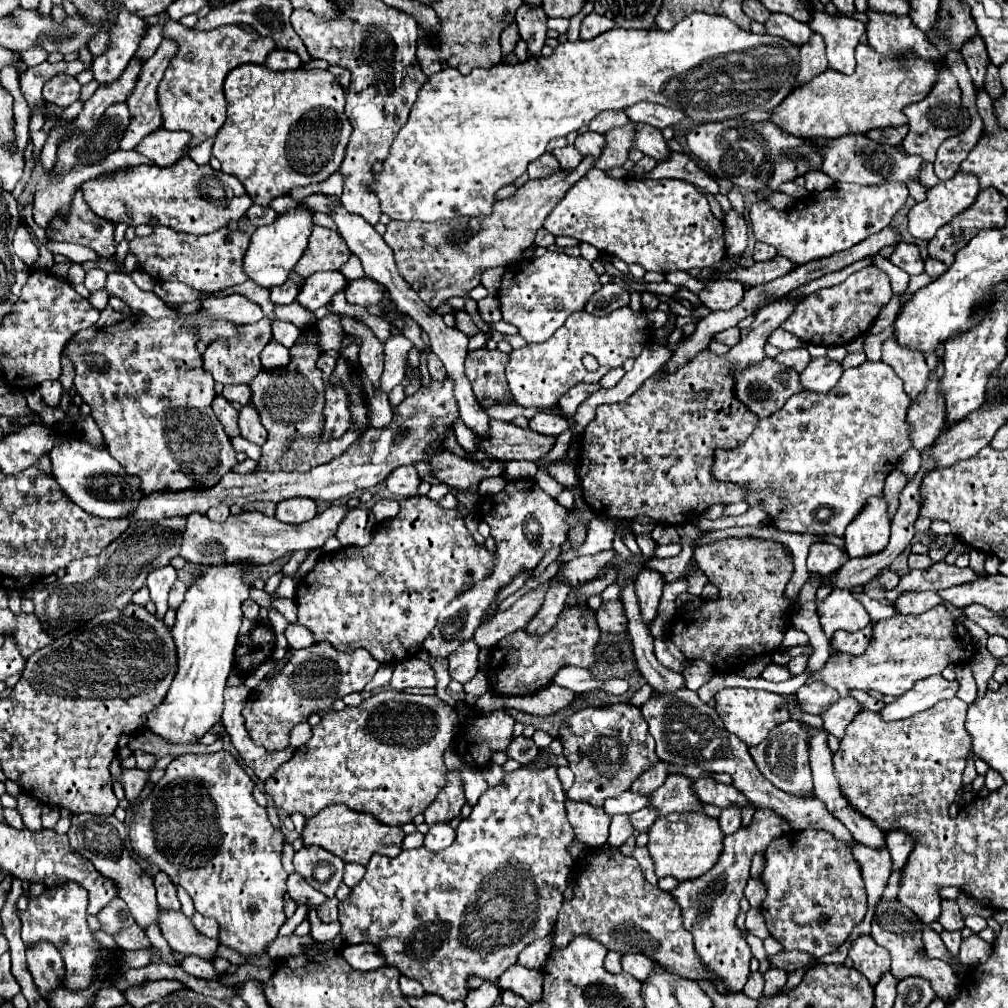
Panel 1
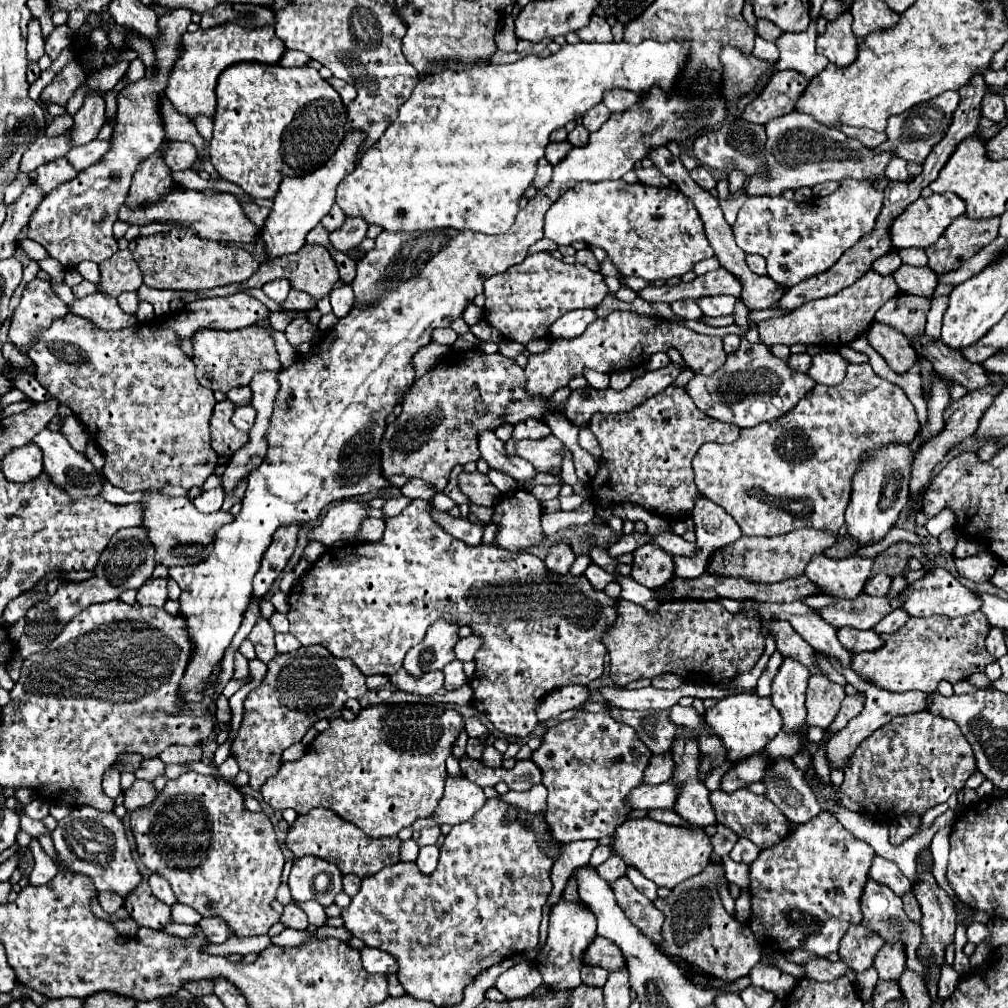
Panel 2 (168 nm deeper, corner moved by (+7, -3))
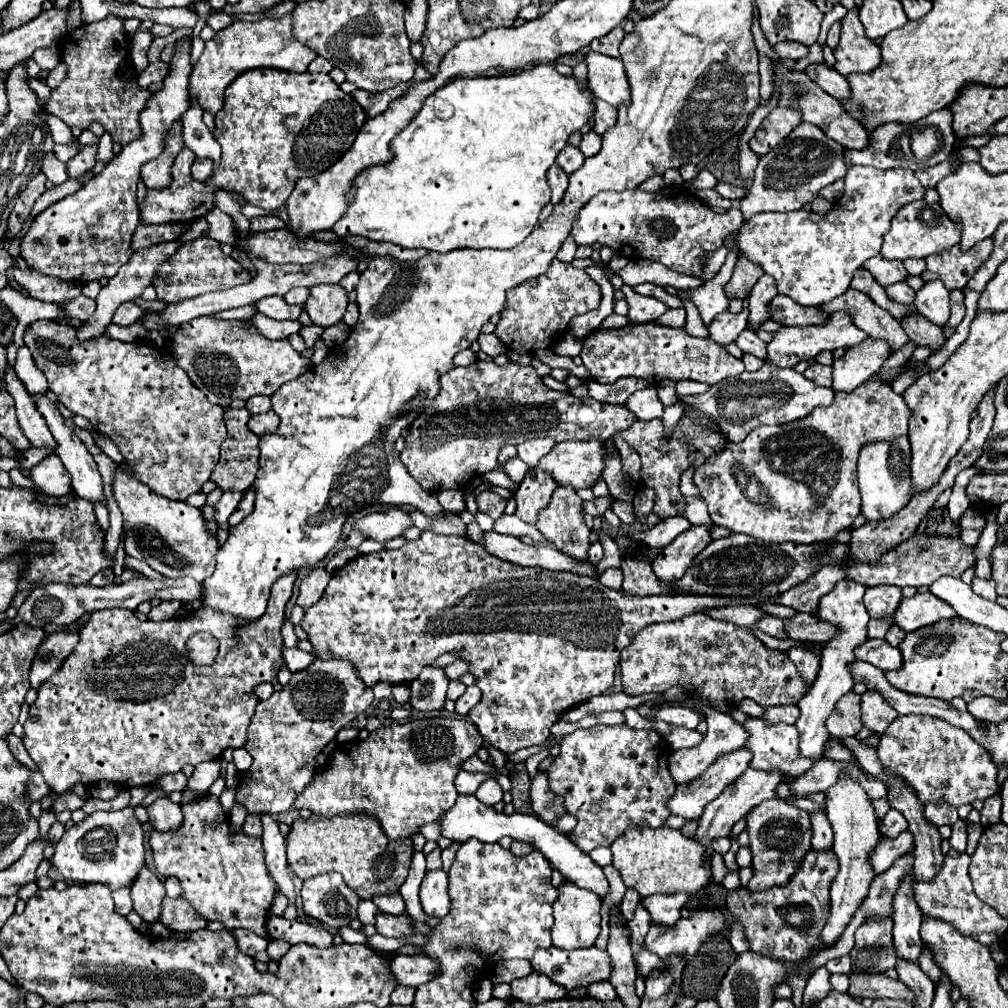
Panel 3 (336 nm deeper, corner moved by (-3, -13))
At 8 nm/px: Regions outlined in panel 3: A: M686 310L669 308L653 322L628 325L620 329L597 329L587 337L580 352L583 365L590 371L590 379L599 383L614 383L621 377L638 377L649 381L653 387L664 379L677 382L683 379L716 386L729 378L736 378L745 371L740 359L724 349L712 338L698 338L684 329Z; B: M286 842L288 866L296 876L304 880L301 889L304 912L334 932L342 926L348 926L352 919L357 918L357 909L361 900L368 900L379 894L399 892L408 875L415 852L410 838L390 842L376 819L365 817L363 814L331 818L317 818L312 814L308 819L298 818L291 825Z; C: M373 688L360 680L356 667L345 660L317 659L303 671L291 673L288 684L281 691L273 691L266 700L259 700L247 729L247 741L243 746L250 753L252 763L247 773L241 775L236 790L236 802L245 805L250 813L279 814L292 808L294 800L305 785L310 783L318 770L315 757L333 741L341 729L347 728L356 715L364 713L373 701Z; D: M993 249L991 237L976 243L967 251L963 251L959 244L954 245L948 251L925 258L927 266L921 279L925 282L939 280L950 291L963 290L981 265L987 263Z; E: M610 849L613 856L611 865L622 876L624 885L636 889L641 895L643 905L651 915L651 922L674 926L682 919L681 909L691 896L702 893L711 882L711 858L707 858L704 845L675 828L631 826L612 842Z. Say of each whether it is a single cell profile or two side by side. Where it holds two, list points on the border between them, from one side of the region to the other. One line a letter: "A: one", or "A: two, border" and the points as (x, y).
A: two, border (653, 321), (675, 328), (682, 328)
B: two, border (304, 880), (323, 872), (337, 871), (361, 899)
C: one
D: one
E: two, border (690, 896), (682, 892), (672, 894), (654, 893), (643, 899)

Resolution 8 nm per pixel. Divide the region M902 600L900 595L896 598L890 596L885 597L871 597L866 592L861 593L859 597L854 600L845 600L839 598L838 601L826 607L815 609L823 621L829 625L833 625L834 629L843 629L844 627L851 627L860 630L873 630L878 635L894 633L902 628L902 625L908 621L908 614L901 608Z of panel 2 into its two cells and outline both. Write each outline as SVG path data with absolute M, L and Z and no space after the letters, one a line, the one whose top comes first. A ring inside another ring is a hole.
M866 592L861 593L859 597L855 597L854 600L845 600L839 598L838 601L826 607L815 609L823 621L826 621L829 625L833 625L834 629L843 629L844 627L851 627L860 630L873 630L874 624L879 623L885 615L891 613L895 609L901 608L902 600L900 595L896 598L890 596L885 597L871 597Z
M895 609L885 615L879 623L874 624L873 631L878 635L894 633L894 631L898 631L898 629L902 628L902 625L906 624L908 618L909 616L904 609Z

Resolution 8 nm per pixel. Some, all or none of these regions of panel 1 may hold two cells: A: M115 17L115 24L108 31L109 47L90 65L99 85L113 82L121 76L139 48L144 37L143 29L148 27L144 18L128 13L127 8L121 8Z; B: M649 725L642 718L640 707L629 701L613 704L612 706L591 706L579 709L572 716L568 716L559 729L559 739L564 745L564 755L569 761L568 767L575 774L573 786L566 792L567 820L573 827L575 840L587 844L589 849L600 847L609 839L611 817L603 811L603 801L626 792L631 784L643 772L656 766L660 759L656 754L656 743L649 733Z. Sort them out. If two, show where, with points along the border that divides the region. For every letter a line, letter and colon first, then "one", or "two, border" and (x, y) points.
A: one
B: two, border (568, 799), (587, 801), (594, 806), (601, 807)

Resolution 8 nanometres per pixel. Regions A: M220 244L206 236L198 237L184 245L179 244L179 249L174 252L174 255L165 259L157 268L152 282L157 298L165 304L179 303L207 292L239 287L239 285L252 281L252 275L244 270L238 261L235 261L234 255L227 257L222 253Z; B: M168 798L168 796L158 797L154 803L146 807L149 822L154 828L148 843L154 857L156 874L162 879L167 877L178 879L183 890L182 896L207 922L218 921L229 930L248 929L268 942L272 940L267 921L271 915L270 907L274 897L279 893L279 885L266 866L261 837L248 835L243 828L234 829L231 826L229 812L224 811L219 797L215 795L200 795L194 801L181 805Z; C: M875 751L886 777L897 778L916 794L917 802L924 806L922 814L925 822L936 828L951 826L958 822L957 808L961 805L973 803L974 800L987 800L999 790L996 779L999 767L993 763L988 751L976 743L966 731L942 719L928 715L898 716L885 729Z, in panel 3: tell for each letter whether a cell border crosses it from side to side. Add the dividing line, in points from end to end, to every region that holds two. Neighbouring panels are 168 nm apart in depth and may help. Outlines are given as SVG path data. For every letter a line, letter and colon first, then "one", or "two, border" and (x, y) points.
A: one
B: two, border (181, 805), (180, 813), (182, 818), (178, 826), (171, 830), (154, 829)
C: two, border (924, 806), (928, 803), (943, 801), (956, 808)

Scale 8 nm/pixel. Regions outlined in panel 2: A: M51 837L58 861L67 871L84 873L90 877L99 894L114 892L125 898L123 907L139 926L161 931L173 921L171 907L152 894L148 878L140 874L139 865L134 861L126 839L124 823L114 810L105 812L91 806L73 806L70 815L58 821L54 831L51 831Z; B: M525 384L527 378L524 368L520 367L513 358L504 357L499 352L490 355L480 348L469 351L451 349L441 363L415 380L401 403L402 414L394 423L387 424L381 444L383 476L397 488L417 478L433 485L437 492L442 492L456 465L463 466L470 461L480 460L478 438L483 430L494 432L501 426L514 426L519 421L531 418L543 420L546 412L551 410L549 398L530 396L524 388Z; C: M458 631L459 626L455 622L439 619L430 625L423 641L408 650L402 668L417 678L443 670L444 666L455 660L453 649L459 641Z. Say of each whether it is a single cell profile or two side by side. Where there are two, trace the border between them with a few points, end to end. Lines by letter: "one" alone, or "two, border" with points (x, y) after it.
A: two, border (142, 876), (140, 882), (125, 898)
B: one
C: one

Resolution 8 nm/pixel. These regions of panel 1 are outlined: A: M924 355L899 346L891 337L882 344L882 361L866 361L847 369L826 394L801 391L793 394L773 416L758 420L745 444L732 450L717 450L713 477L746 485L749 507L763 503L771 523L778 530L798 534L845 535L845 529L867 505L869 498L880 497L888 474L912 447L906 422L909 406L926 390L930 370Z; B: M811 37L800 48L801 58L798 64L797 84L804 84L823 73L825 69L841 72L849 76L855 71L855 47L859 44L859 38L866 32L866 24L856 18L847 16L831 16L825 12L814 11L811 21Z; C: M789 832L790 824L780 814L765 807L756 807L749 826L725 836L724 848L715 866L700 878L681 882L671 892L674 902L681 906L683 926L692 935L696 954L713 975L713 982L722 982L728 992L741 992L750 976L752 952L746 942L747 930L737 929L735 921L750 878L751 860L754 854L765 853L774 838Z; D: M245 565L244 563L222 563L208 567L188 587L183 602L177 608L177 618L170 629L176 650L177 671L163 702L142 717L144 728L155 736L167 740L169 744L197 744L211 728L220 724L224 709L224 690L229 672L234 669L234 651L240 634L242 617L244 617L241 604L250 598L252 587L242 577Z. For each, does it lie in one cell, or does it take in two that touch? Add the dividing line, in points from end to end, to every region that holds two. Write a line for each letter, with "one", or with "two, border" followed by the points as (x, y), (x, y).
A: two, border (881, 361), (884, 361), (900, 379), (904, 392), (911, 403)
B: two, border (812, 31), (816, 31), (824, 42), (825, 57), (829, 68)
C: one
D: one

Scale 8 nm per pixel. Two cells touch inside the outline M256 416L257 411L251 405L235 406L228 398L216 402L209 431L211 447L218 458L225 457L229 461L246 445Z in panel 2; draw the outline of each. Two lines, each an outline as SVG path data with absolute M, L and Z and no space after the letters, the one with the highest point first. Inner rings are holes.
M228 398L219 403L216 402L210 420L211 447L218 458L225 457L228 461L249 440L249 432L237 429L231 421L235 409L236 406Z
M251 405L236 406L231 421L237 429L242 432L249 432L256 422L257 411Z

